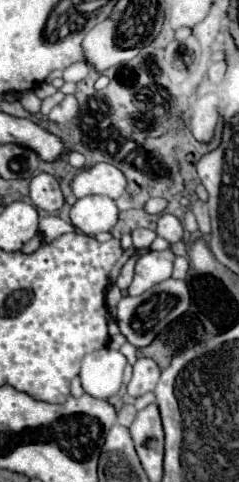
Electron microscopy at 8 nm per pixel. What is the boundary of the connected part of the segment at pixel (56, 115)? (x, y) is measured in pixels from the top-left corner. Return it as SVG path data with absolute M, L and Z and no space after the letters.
M67 95L57 107L51 109L51 113L47 115L49 121L53 123L67 123L71 121L73 117L77 117L77 111L79 111L79 105L77 105L77 99L73 95Z

